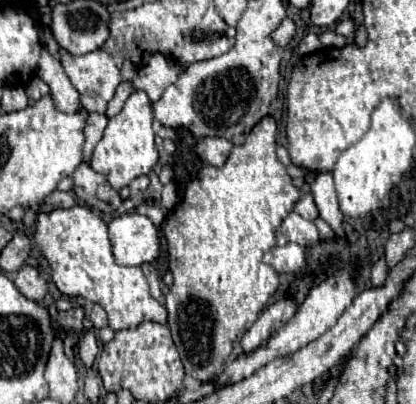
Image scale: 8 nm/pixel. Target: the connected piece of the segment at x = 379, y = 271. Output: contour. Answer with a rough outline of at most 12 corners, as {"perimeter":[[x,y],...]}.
{"perimeter":[[384,257],[372,267],[372,285],[384,285],[388,269]]}

